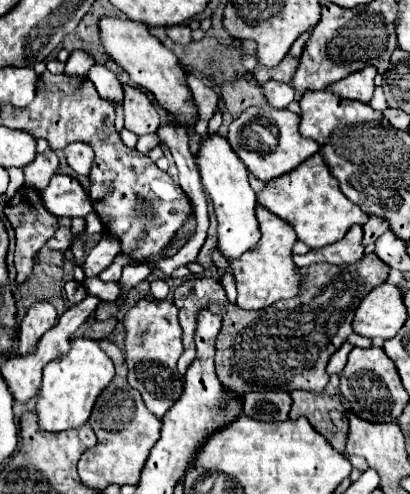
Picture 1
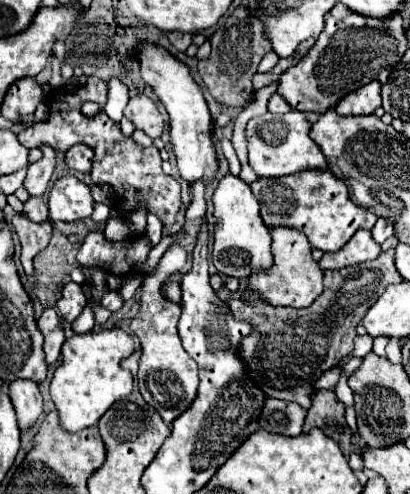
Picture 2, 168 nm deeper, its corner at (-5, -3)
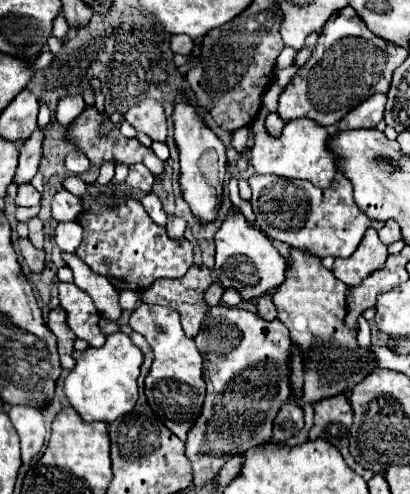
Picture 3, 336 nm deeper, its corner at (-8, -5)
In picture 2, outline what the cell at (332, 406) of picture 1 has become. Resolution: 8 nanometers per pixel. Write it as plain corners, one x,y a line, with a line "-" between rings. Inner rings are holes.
317,391
313,395
313,405
307,411
303,433
309,433
313,427
321,427
327,437
339,443
343,455
349,459
349,437
351,429
345,421
345,405
337,399
335,391

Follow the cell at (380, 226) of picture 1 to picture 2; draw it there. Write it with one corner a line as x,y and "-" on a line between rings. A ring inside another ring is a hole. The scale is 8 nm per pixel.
379,219
371,233
373,233
373,239
381,245
385,239
389,239
393,235
393,223
387,221
387,219

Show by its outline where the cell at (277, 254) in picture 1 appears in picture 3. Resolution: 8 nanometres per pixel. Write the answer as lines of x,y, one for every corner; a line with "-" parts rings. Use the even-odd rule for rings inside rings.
290,249
290,259
286,267
286,279
280,289
274,291
274,305
278,309
278,319
290,329
290,339
296,341
296,345
306,355
306,373
304,373
304,397
300,401
300,407
308,401
320,401
324,397
332,397
342,393
344,389
352,389
358,381
362,381
374,367
374,355
370,351
362,351
356,343
356,333
344,325
346,315
346,285
338,281
330,269
322,267
318,257
312,257
306,249
-
314,351
320,351
320,357
312,357

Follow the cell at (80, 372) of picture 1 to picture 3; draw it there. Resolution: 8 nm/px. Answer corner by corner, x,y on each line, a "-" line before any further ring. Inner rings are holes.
112,333
102,347
88,347
72,353
76,365
64,379
64,395
82,421
112,423
114,419
132,411
138,399
136,379
140,373
142,351
124,333

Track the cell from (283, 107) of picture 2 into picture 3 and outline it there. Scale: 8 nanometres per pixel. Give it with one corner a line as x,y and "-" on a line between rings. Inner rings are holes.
270,113
270,115
266,117
266,129
268,129
272,135
280,135
282,127
284,127
284,119
280,119
278,113

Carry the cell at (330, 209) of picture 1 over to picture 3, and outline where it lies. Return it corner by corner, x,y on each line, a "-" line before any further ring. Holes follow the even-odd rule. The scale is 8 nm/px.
336,173
328,189
314,187
310,181
284,179
276,175
252,175
248,183
252,187
250,203
256,215
256,225
268,237
292,247
308,249
316,257
350,257
368,227
382,227
380,221
368,219
368,215
354,203
352,183
342,173

